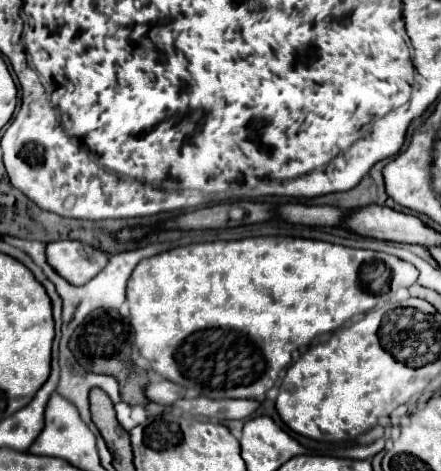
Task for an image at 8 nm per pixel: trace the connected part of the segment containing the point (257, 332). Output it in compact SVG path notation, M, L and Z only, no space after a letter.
M245 237L237 241L211 241L211 243L191 243L183 247L175 247L169 251L163 251L159 255L147 257L139 261L139 265L133 269L129 283L127 283L127 303L131 309L131 325L135 331L135 347L139 353L151 363L151 369L165 379L183 385L185 389L195 391L197 395L223 399L223 397L245 397L245 399L257 399L263 401L267 389L275 385L279 379L279 373L289 365L291 353L303 345L309 345L317 335L329 333L339 329L343 323L347 323L355 315L363 315L369 309L373 309L379 301L387 301L397 293L399 287L411 287L419 277L419 271L415 265L401 261L395 255L371 251L371 249L347 249L343 245L333 245L327 241L315 241L315 239L301 239L301 237Z

